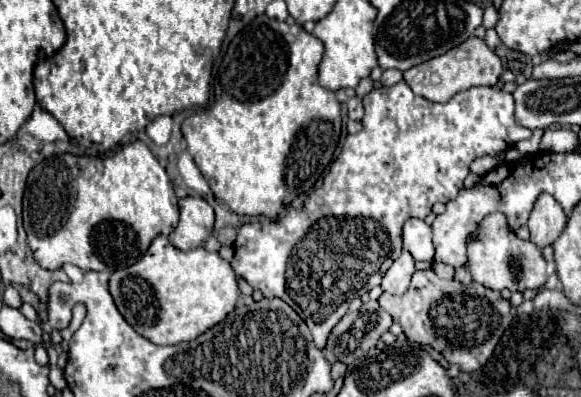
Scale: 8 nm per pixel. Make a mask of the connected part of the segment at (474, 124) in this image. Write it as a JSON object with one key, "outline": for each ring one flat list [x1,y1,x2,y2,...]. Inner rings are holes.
{"outline":[[399,82,399,84,389,86,389,88,375,88,375,90,371,90,363,98,363,106,365,106,363,130,345,138,343,150,337,156,337,160,331,164,329,174,323,180,323,186,317,188,317,190,313,190,309,194,309,198,305,198,303,208,299,208,299,210,291,208,285,216,279,216,275,220,257,220,257,222,243,224,239,228,237,240,233,244,233,262,231,262,231,266,233,266,235,274,239,278,247,280,253,286,253,290,261,290,263,296,267,296,267,298,275,298,277,296,277,298,285,300,305,320,305,324,309,326,309,330,313,334,313,340,315,340,317,348,323,348,325,346,325,340,327,340,329,332,333,330,333,326,337,324,337,320,347,312,349,302,353,298,359,298,361,294,369,292,373,286,379,286,381,284,383,274,389,270,389,266,393,264,393,260,401,254,401,228,403,228,403,222,407,218,411,218,411,216,425,218,427,214,431,214,431,208,433,208,435,202,455,200,457,194,459,194,459,190,463,188,463,180,469,176,469,164,475,158,481,158,481,156,497,156,497,154,507,152,509,148,513,148,517,142,531,138,531,130,517,126,515,120,513,120,513,96,507,94,507,92,503,92,503,90,497,92,497,90,489,88,489,86,485,86,485,88,471,88,471,90,459,92,449,102,435,104,435,102,429,102,429,100,413,94,413,90,405,82]]}

